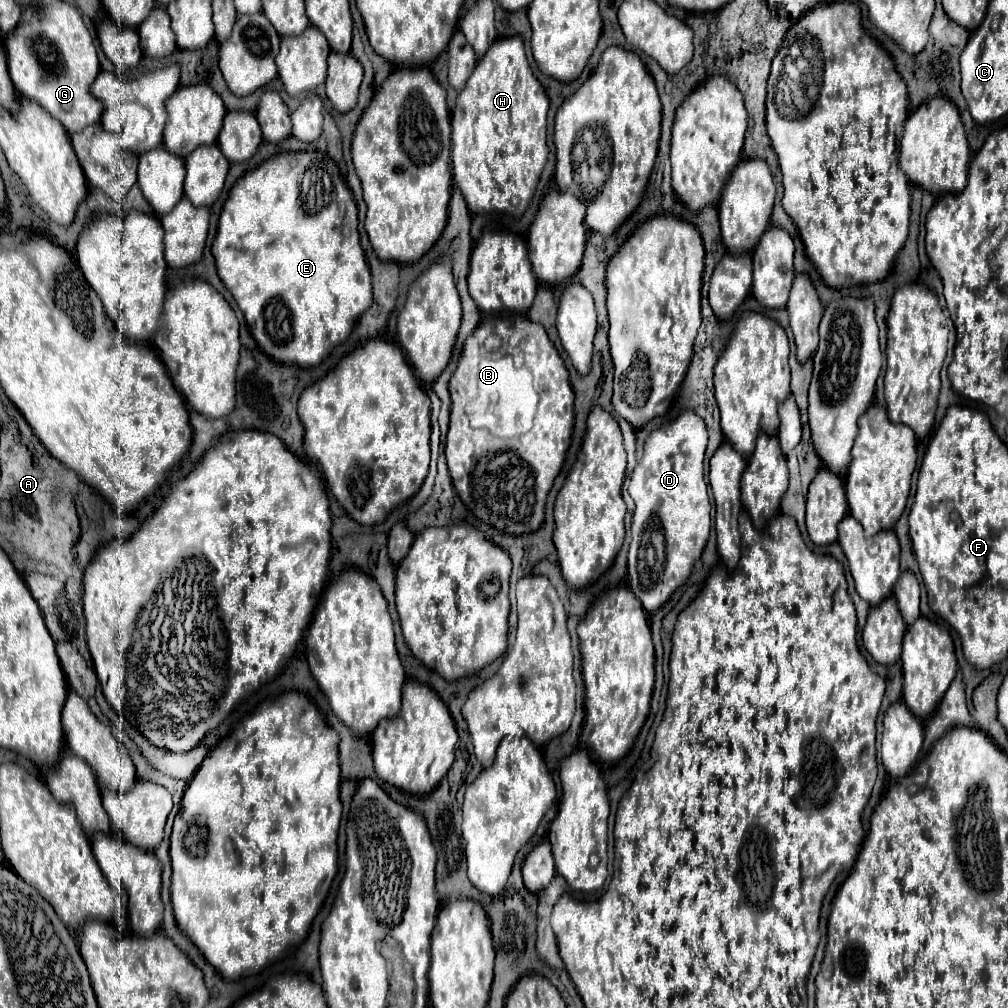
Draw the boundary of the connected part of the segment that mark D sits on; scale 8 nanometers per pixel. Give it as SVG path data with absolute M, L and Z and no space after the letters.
M682 410L674 422L656 428L648 436L644 456L630 474L628 494L636 510L628 552L628 582L650 614L688 578L708 540L710 500L702 472L706 442L704 420L692 410Z

